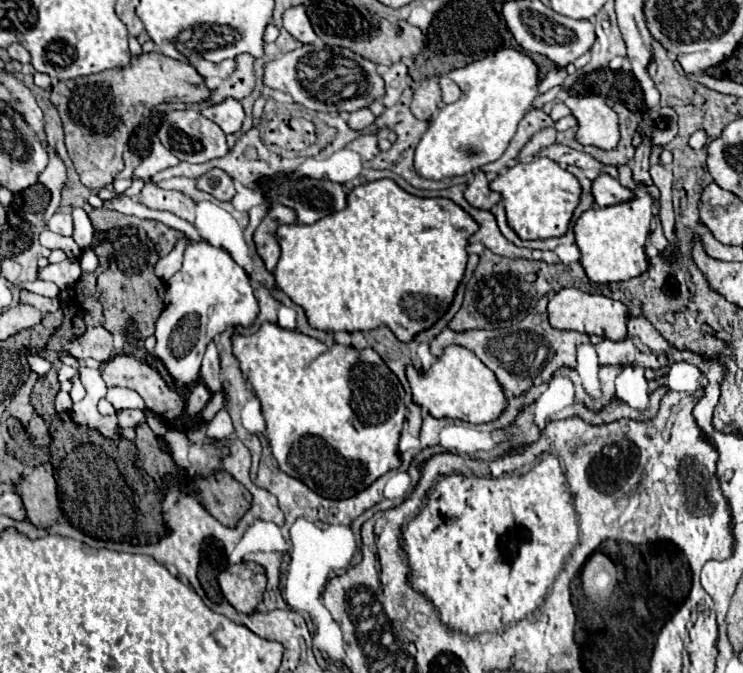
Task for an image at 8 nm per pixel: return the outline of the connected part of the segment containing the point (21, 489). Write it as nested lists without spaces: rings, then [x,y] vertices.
[[[36,465],[16,483],[16,493],[22,499],[26,517],[36,527],[48,527],[58,515],[58,493],[52,475],[52,465]]]

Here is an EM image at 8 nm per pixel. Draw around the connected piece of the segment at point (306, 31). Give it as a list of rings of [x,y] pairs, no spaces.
[[[292,7],[284,13],[284,29],[300,43],[314,43],[316,41],[316,33],[308,21],[306,9],[300,7]]]

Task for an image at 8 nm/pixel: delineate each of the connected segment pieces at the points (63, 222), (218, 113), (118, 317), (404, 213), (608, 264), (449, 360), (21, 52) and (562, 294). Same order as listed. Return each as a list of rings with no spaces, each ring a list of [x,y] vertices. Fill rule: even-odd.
[[[54,213],[52,219],[46,223],[46,227],[58,235],[64,237],[72,237],[72,215],[64,215],[64,213]]]
[[[226,97],[224,101],[220,101],[216,105],[204,107],[202,115],[206,115],[208,119],[212,119],[214,123],[218,123],[224,133],[236,133],[236,131],[240,131],[242,121],[244,121],[242,103],[238,99],[234,99],[234,97]]]
[[[122,235],[114,241],[110,265],[102,275],[98,275],[96,281],[104,313],[104,327],[110,333],[124,333],[128,319],[134,319],[142,337],[150,337],[154,333],[156,319],[160,317],[160,311],[164,311],[164,293],[166,293],[164,281],[154,275],[154,265],[158,259],[160,255],[148,237]]]
[[[378,179],[378,181],[368,181],[368,183],[362,183],[362,185],[356,185],[350,193],[348,193],[348,205],[342,209],[342,211],[336,211],[324,219],[318,219],[316,223],[312,225],[302,225],[302,223],[290,223],[290,225],[284,225],[284,227],[278,227],[276,231],[276,239],[280,243],[280,261],[274,269],[274,279],[276,279],[276,287],[280,291],[284,291],[298,307],[304,309],[306,313],[306,319],[308,323],[314,327],[314,329],[322,329],[322,331],[368,331],[368,329],[376,329],[380,325],[386,325],[394,331],[394,335],[400,339],[400,341],[410,341],[418,331],[422,329],[428,329],[432,323],[436,323],[440,319],[440,315],[446,313],[452,297],[454,297],[454,291],[464,275],[464,269],[466,269],[466,245],[468,245],[468,237],[472,233],[478,231],[478,225],[476,221],[464,211],[460,209],[456,203],[452,203],[450,199],[442,199],[442,197],[416,197],[416,195],[410,195],[406,193],[404,189],[398,187],[396,181],[392,179]]]
[[[638,193],[628,203],[612,207],[590,207],[574,221],[574,239],[580,249],[580,263],[592,283],[628,281],[648,269],[644,241],[650,233],[652,195]]]
[[[448,345],[424,373],[418,373],[412,365],[406,365],[406,377],[412,387],[414,403],[428,409],[428,413],[436,419],[448,417],[468,423],[490,423],[506,407],[506,399],[496,375],[472,351],[460,345]]]
[[[12,43],[12,45],[8,47],[8,55],[10,55],[12,59],[20,61],[22,65],[28,65],[28,63],[30,63],[30,53],[28,53],[20,43]]]
[[[564,287],[548,299],[546,311],[548,311],[548,321],[552,323],[554,329],[580,331],[580,333],[588,333],[588,335],[606,337],[610,341],[622,341],[626,337],[628,309],[620,301],[608,299],[604,295],[590,295],[590,293],[582,293],[580,289],[574,289],[574,287]]]

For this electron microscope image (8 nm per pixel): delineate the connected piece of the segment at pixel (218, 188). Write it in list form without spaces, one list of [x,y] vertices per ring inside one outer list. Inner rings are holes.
[[[222,169],[206,171],[202,177],[196,179],[196,187],[200,191],[206,191],[206,193],[214,195],[218,201],[230,201],[234,197],[234,193],[236,193],[230,175],[224,173]]]

